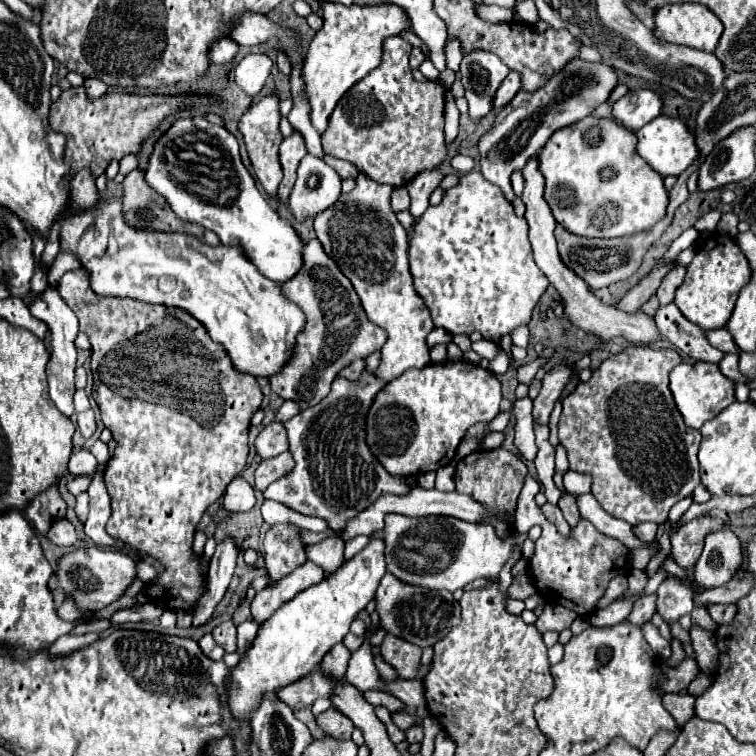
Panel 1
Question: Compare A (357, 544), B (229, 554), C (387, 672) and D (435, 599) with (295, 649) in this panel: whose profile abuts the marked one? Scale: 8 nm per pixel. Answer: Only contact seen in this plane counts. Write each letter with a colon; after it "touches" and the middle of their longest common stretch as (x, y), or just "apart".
A: touches (358, 551)
B: apart
C: apart
D: touches (378, 584)

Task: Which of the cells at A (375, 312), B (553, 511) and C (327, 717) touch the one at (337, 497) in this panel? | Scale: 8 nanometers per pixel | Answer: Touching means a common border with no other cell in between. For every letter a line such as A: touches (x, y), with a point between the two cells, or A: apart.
A: touches (380, 377)
B: apart
C: apart

